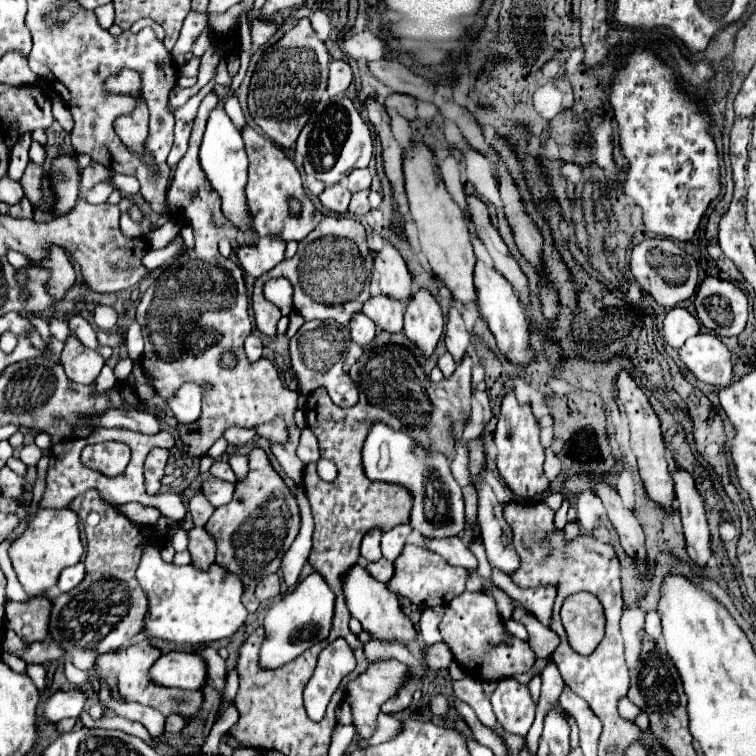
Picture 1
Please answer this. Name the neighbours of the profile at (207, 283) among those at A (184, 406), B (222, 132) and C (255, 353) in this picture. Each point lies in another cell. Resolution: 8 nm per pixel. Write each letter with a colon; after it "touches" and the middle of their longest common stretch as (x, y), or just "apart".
A: touches (192, 422)
B: touches (219, 195)
C: touches (251, 360)

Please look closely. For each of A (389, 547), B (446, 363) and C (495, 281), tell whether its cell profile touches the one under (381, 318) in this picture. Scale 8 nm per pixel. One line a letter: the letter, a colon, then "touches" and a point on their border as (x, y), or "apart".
A: apart
B: apart
C: apart

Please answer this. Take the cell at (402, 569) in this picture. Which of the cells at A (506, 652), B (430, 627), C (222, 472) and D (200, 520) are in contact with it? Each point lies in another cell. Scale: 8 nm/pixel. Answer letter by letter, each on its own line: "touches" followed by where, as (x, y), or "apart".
A: touches (453, 598)
B: touches (433, 606)
C: apart
D: apart

